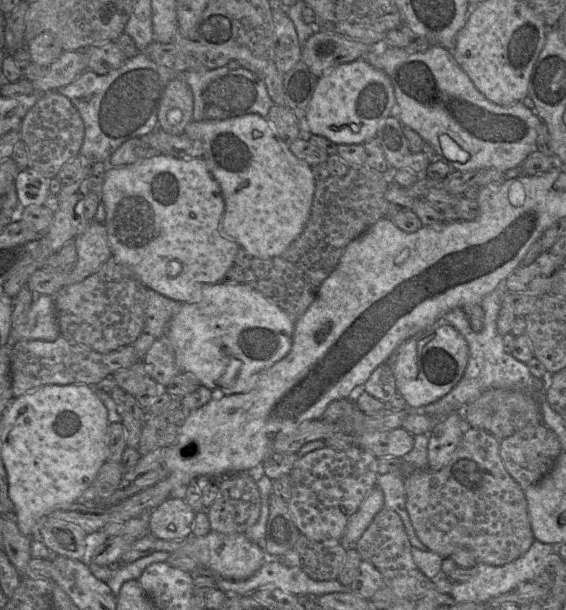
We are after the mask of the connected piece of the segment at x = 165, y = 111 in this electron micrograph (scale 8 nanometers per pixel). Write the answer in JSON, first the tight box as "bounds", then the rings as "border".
{"bounds":[158,77,193,135],"border":[[[182,77],[169,81],[162,94],[158,109],[158,127],[171,135],[183,134],[193,119],[192,91]]]}

